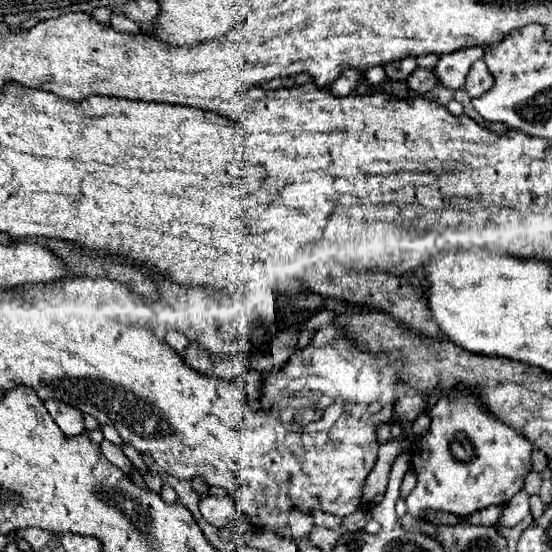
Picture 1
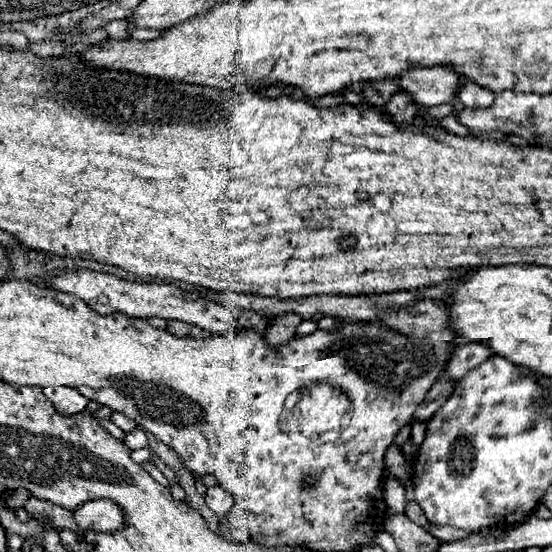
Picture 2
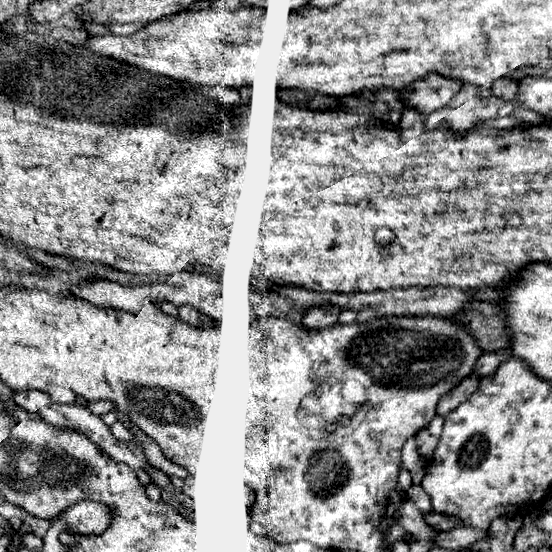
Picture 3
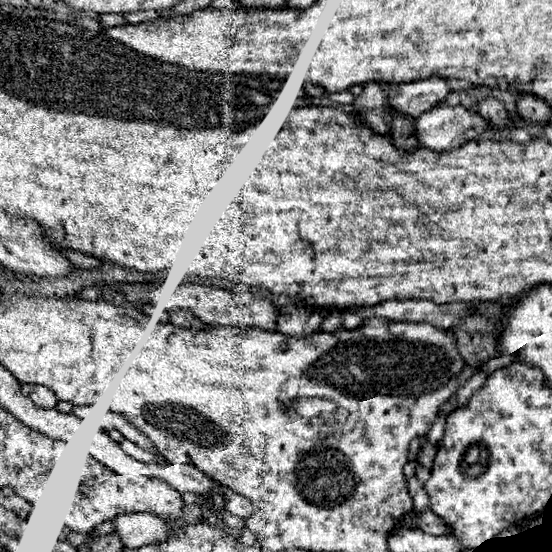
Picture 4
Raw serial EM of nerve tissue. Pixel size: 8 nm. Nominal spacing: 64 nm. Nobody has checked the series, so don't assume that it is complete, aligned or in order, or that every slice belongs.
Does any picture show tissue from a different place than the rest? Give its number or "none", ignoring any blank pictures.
none

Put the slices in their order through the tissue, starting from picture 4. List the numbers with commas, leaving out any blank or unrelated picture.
4, 3, 2, 1

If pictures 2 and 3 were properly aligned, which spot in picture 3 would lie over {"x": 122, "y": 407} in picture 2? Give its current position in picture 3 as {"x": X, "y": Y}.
{"x": 109, "y": 404}

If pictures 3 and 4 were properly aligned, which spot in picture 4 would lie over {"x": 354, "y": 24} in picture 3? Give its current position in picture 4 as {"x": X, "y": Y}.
{"x": 349, "y": 23}

